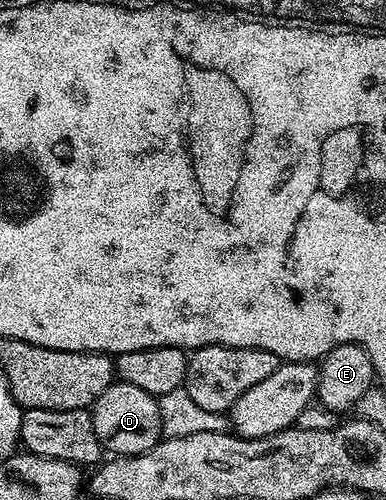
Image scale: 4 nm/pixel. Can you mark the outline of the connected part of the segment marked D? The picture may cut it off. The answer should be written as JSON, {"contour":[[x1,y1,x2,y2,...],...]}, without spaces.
{"contour":[[113,381,103,392,103,396,99,396,99,400,93,402,91,413,95,424,95,436,102,451,110,455,142,454,150,450,156,442,162,441,159,401,154,395,143,392,143,388,135,388,135,384]]}

